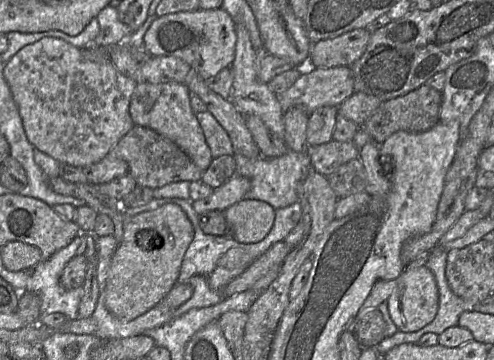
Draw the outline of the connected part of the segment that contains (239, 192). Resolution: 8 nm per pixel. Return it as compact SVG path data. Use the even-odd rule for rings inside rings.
M234 174L220 187L203 199L192 201L194 210L198 214L208 211L225 211L231 205L245 198L251 183L247 177Z

